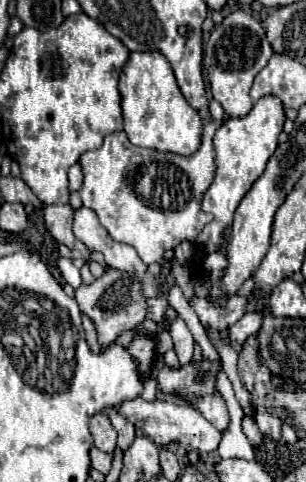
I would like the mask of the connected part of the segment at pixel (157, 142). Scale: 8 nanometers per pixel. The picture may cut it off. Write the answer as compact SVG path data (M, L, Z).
M130 52L130 60L124 66L120 78L124 132L130 142L160 152L172 152L180 156L194 154L202 144L204 120L182 96L174 72L168 60L158 52Z

